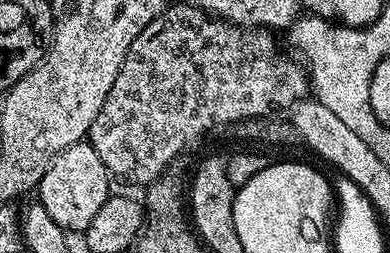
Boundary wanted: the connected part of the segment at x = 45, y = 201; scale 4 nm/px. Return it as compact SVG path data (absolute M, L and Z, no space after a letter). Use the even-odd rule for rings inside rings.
M79 143L56 155L48 171L44 171L44 179L38 184L36 197L61 229L85 231L96 219L100 207L104 207L111 197L110 181L112 174L104 167L100 155L96 155L88 143Z

